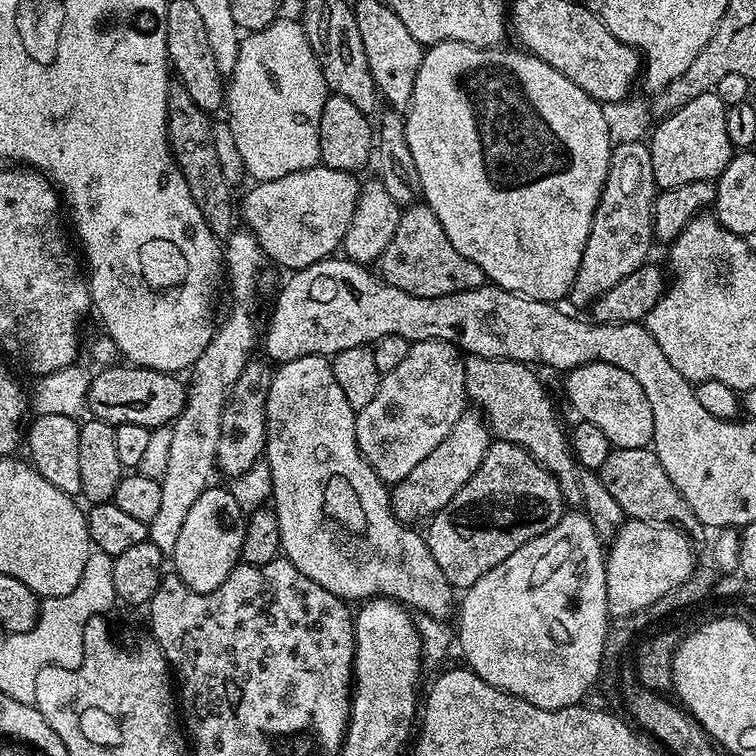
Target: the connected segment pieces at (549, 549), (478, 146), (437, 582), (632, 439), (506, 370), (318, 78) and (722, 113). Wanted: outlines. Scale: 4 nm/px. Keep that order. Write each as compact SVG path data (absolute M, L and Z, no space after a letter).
M583 510L565 511L564 517L546 534L538 534L526 546L518 546L506 562L498 562L494 570L486 570L474 586L470 586L458 600L458 616L460 612L460 632L458 628L458 648L464 651L463 663L472 669L478 678L482 678L490 686L494 686L503 692L509 692L512 696L522 698L542 710L558 710L559 708L575 708L581 703L580 700L593 687L597 687L598 681L602 675L602 661L604 659L604 643L608 633L610 623L610 613L608 610L608 599L606 598L606 570L604 561L606 559L606 548L602 543L598 533L595 532L590 518Z
M457 40L431 45L422 58L422 66L414 82L412 105L406 109L404 116L406 144L410 146L410 154L414 154L414 166L418 166L423 203L434 210L438 222L442 222L446 238L454 242L454 250L470 258L470 262L474 262L497 288L517 292L519 296L531 300L560 302L563 296L565 299L571 293L572 283L578 274L578 262L582 262L582 250L586 250L590 222L594 218L598 198L603 192L614 145L607 133L605 117L602 115L603 104L599 100L590 98L590 94L586 94L582 86L574 86L574 82L570 82L566 74L558 74L554 66L542 62L537 56L508 47L475 48L472 44Z
M327 356L294 358L273 371L268 391L268 446L266 463L272 475L272 499L280 530L283 555L306 578L318 582L345 602L363 602L369 598L387 598L447 621L454 612L454 589L442 574L434 554L415 527L402 523L392 512L389 485L366 462L356 437L357 409L350 406L334 378L331 359Z
M606 362L583 364L567 373L564 388L568 391L568 400L579 419L594 422L602 434L610 438L613 448L647 448L651 445L654 434L654 414L650 414L650 402L642 394L642 386Z
M468 356L464 362L468 399L488 421L491 435L495 439L522 446L522 450L531 454L555 478L565 501L572 506L579 505L580 468L572 454L569 433L560 425L560 416L543 382L532 372L535 371L529 365L513 360Z
M277 18L265 26L265 28L257 28L249 31L241 39L240 49L238 50L238 62L234 66L232 75L226 84L226 113L228 112L226 122L234 134L234 146L238 146L238 154L242 154L245 173L249 177L253 176L251 178L253 181L259 182L261 180L273 180L274 178L286 178L286 174L294 174L298 170L315 168L321 163L320 119L322 118L322 106L328 101L329 95L328 83L324 77L324 69L321 68L320 60L312 48L308 31L306 31L299 19L283 20L283 18Z
M715 92L698 94L698 98L686 102L686 106L663 117L651 129L650 149L657 189L703 180L715 181L734 155L730 134L726 134L726 105L722 98L718 98Z

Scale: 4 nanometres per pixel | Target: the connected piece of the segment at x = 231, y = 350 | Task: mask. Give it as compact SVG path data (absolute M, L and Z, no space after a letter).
M247 230L233 231L227 237L222 248L222 259L226 265L226 280L232 283L232 309L228 312L228 317L219 321L218 327L212 333L210 346L202 350L198 362L192 365L190 375L192 381L187 381L188 402L180 417L171 425L172 442L170 444L170 458L166 460L166 474L160 479L162 486L162 503L158 509L158 514L148 523L148 539L158 550L166 554L172 553L175 544L178 543L178 534L182 531L182 522L186 519L186 514L190 511L190 506L198 502L198 494L202 494L213 483L212 471L217 471L218 465L216 455L220 445L220 435L224 429L224 418L226 409L230 404L230 397L240 380L242 370L250 362L248 356L252 352L252 347L257 347L258 332L256 336L256 279L260 276L260 271L266 265L264 247L256 240L255 234Z

